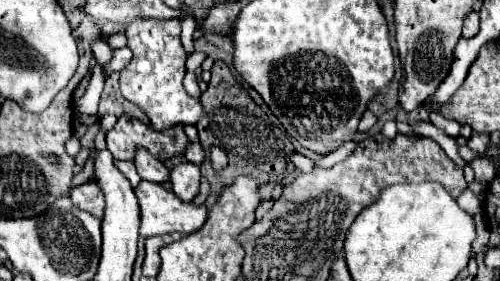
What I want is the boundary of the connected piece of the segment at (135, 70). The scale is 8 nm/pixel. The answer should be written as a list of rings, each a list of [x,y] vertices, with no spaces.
[[[132,19],[132,23],[126,23],[124,35],[128,39],[128,49],[134,53],[132,61],[120,71],[120,91],[122,97],[130,103],[138,105],[150,119],[152,127],[156,131],[176,127],[178,123],[198,123],[204,109],[198,99],[190,97],[182,85],[182,79],[186,75],[186,51],[180,43],[180,21],[178,19]]]

